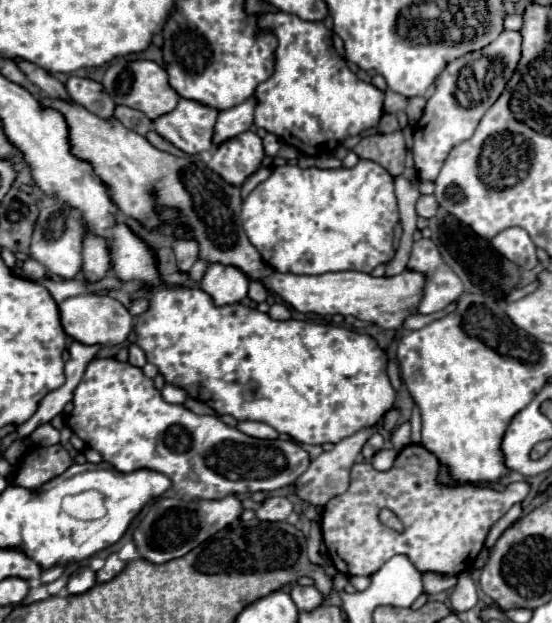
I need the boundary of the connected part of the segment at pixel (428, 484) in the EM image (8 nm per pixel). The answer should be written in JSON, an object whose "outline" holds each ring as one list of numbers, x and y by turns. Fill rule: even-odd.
{"outline":[[409,444,405,446,393,468,387,472,373,470,369,462,355,464,351,468,351,484,349,490,341,496,331,498,325,504,325,512,321,518,321,532,323,532,323,542,327,546,327,554,333,560,335,568,343,574,349,576,371,576,377,572,391,556,403,554,407,556,417,570,425,572,439,572,439,574,449,574,449,576,459,576,461,572,469,570,477,558,477,554,483,550,485,536,489,528,515,504,521,502,529,490,529,482,515,482,509,484,503,492,497,492,487,486,473,486,473,484,463,484,463,486,443,486,437,484,437,472,439,472,439,460,425,450,421,444],[381,508,389,508,405,526,405,532,399,534,391,530,389,526,381,524,377,514]]}

